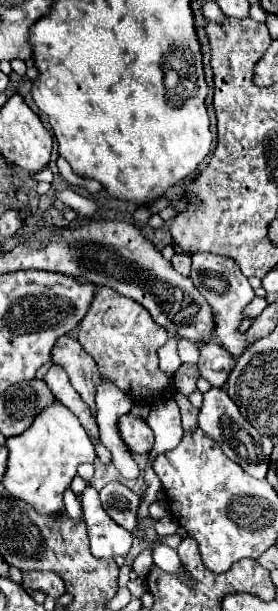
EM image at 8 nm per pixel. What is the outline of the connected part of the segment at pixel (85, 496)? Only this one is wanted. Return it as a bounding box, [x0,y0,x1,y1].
[80,485,132,557]

